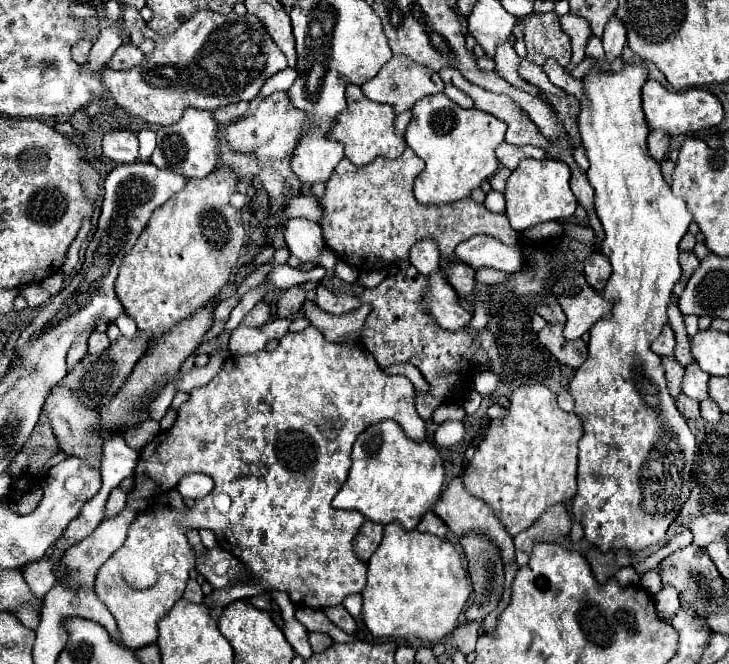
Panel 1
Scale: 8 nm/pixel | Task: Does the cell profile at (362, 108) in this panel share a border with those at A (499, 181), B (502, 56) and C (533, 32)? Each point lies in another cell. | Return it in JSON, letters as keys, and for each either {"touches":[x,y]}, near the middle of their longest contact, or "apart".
{"A":"apart","B":"apart","C":"apart"}

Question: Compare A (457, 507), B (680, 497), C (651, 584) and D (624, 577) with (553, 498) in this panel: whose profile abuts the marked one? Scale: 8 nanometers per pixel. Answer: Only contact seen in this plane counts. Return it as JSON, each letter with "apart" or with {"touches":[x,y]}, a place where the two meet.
{"A":{"touches":[489,507]},"B":{"touches":[578,450]},"C":"apart","D":"apart"}

